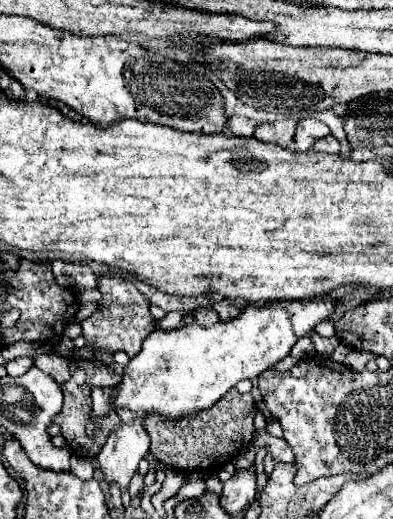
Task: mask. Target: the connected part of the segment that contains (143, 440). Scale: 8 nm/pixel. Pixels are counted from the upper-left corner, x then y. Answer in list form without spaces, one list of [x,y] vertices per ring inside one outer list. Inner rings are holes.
[[[135,418],[131,424],[119,424],[101,448],[101,472],[105,482],[117,482],[121,490],[131,482],[139,460],[149,452],[149,434],[143,418]]]

